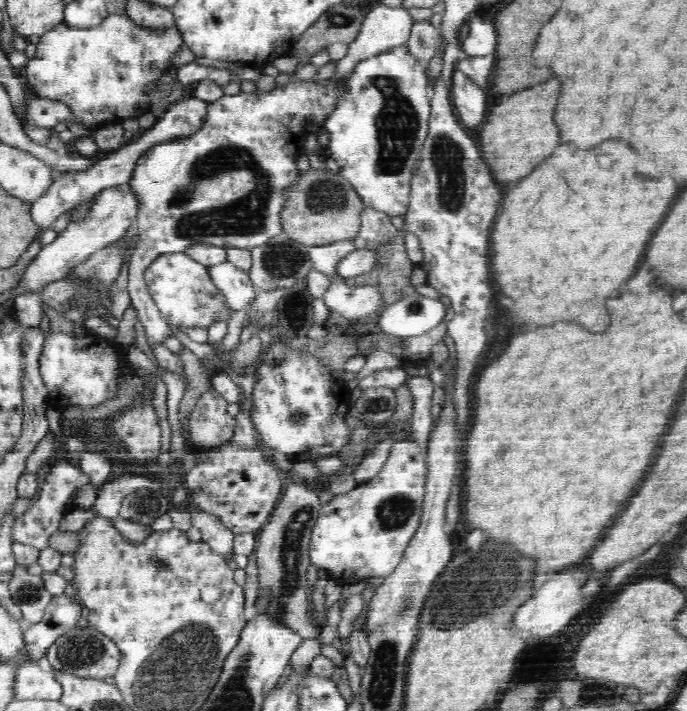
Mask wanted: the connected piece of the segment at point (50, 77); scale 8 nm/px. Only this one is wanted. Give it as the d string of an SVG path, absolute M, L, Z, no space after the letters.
M111 13L102 24L92 28L78 28L64 22L41 36L34 58L22 71L22 78L27 92L66 104L77 122L82 122L90 130L96 130L104 124L120 124L128 118L139 118L150 113L149 98L144 87L160 78L172 66L182 44L182 33L175 24L162 29L150 29L138 25L124 13Z

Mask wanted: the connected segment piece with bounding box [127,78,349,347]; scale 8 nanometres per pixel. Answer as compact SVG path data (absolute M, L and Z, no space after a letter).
M302 80L302 82L288 82L284 88L276 88L276 90L270 90L270 92L252 92L252 94L236 94L236 95L224 95L222 98L209 103L207 106L206 116L204 117L204 124L202 124L199 130L191 133L190 135L184 135L177 140L170 140L168 143L162 142L162 144L156 144L151 150L146 150L142 156L140 156L132 170L132 176L128 180L128 185L132 187L132 190L138 199L140 199L140 208L138 208L138 214L136 214L136 227L137 234L135 241L135 248L132 250L131 261L129 262L129 277L127 290L131 298L133 308L139 316L139 320L146 331L146 338L148 339L148 345L154 347L155 345L164 344L167 337L172 337L172 328L163 318L162 313L155 306L154 300L151 299L150 293L147 291L146 281L144 278L144 272L150 266L151 262L154 262L158 255L173 252L184 252L188 247L192 247L193 244L212 244L214 246L221 246L225 248L243 248L251 250L266 244L270 238L274 236L280 236L282 230L281 211L284 211L288 207L288 190L292 186L296 186L298 179L301 178L301 172L296 167L296 158L300 156L300 150L303 150L303 136L302 132L306 132L306 124L314 122L314 124L324 124L324 120L333 114L334 108L337 107L338 100L344 98L345 92L349 90L349 86L346 86L344 80L324 80L324 82L314 82L314 80Z

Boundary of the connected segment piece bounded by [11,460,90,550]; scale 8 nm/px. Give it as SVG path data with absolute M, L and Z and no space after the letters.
M52 460L43 472L40 486L42 494L36 496L36 502L32 502L27 511L15 518L11 528L11 542L28 544L38 550L48 548L49 540L56 535L56 530L64 520L64 516L77 508L72 501L74 492L78 490L78 486L86 486L86 484L90 484L90 477L78 466L74 466L70 461Z

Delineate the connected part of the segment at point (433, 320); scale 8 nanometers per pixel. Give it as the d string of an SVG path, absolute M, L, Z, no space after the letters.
M410 291L402 300L387 305L379 316L384 333L402 340L433 330L450 315L443 300Z

